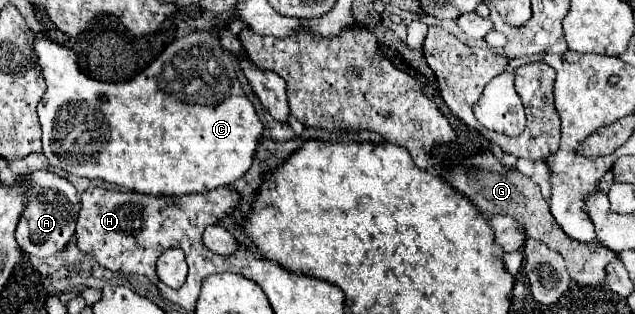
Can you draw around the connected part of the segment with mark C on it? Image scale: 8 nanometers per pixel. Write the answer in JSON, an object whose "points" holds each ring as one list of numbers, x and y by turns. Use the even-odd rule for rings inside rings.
{"points":[[229,21,211,31,191,31,181,39,175,39,147,69,123,83,103,83,87,77,79,71,73,51,55,45,45,35,37,37,35,55,47,83,37,113,43,129,43,155,49,165,77,177,103,179,147,195,205,193,221,185,231,185,243,177,263,139,263,123,237,79,233,61,223,53,219,33,225,25,229,25],[189,81,199,81,207,87,203,87,205,91,199,91,201,87,189,87]]}

